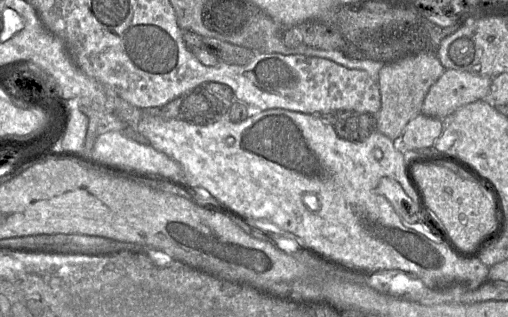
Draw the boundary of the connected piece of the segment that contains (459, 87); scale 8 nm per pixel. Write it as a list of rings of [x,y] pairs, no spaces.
[[[446,69],[430,87],[420,114],[445,119],[459,108],[483,100],[489,92],[492,78]]]

